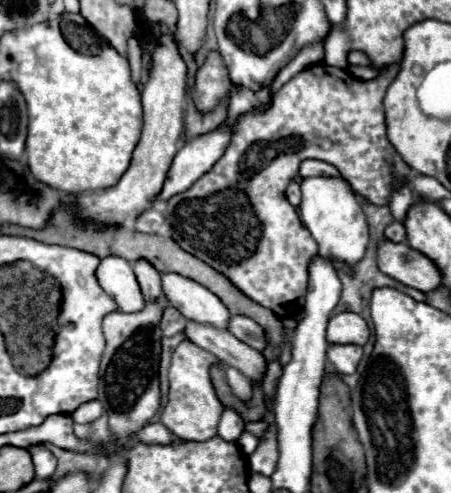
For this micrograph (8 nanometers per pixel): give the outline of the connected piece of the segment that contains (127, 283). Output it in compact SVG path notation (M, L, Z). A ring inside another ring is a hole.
M119 256L103 258L97 268L97 280L105 294L117 302L121 312L139 312L145 306L145 296L127 260Z

